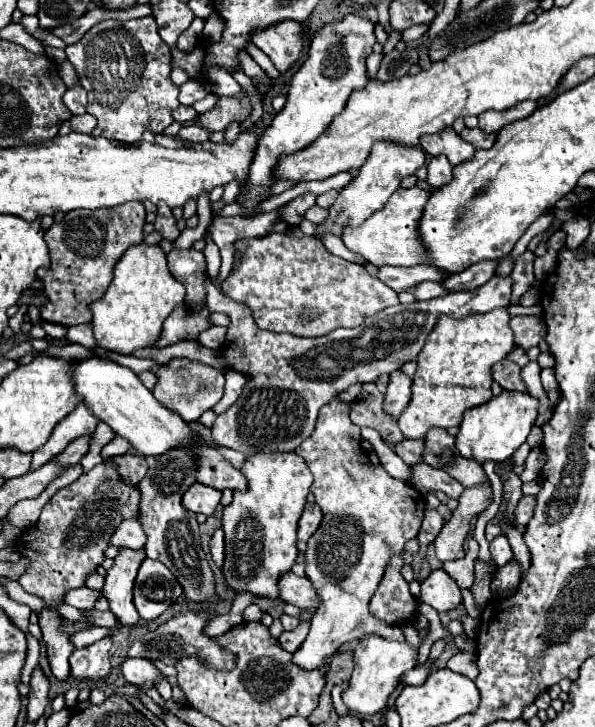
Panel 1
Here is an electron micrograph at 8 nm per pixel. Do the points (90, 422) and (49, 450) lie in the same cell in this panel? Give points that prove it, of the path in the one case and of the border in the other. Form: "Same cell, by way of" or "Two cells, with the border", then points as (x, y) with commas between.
Same cell, by way of (65, 431)

